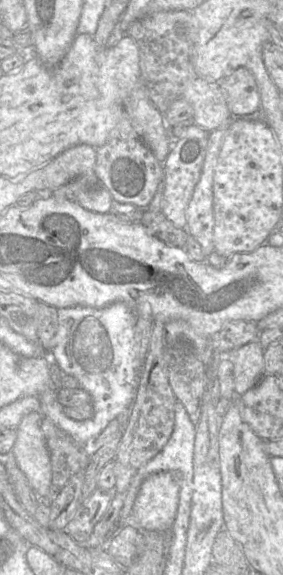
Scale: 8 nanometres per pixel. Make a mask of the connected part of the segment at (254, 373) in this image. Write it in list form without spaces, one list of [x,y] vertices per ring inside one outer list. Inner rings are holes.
[[[257,340],[221,354],[227,356],[233,364],[234,388],[237,396],[255,386],[263,377],[264,349]]]

